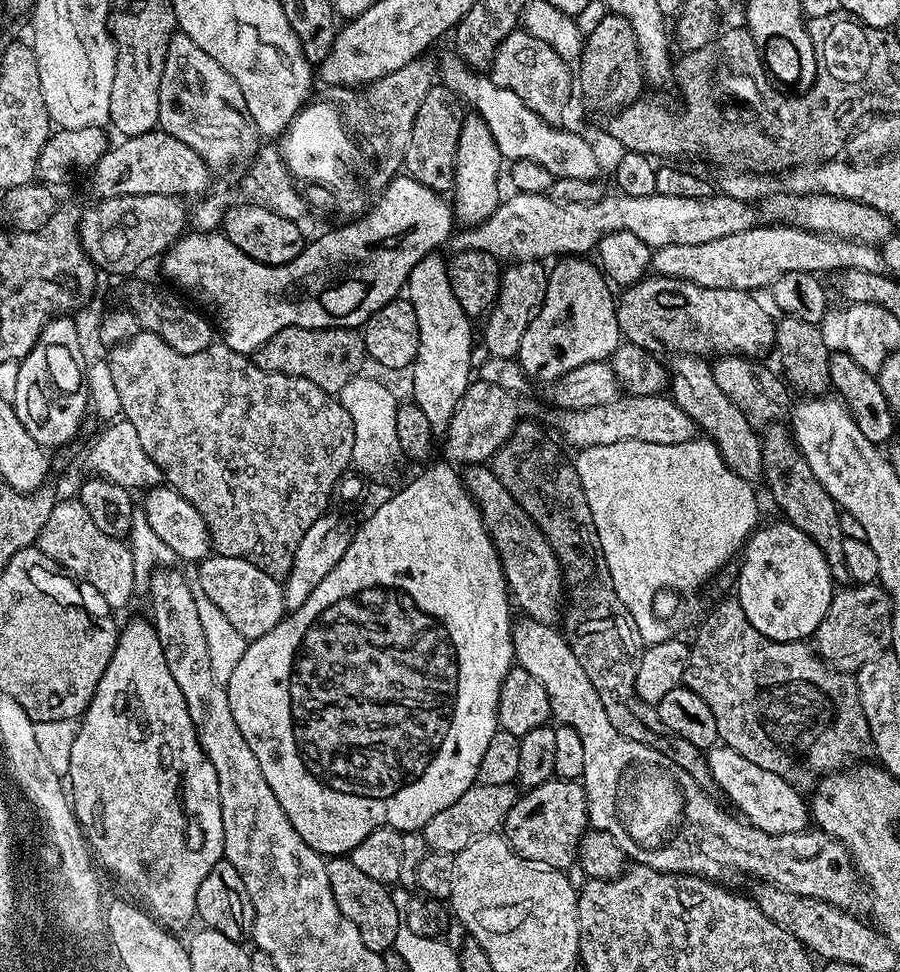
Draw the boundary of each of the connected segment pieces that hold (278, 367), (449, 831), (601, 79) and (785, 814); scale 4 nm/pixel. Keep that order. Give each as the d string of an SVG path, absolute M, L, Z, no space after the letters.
M290 325L289 328L278 331L257 349L254 353L254 359L263 372L277 372L287 376L306 378L322 390L339 394L346 386L346 382L350 382L354 377L361 375L363 368L360 367L366 364L366 353L364 351L363 335L355 328L310 329Z
M473 784L470 790L466 790L466 794L462 794L462 798L458 798L458 802L446 806L446 810L438 810L438 814L434 814L434 818L430 818L430 822L424 825L422 835L429 844L427 847L433 852L455 854L478 838L493 835L503 825L506 814L514 806L516 799L518 792L512 784Z
M607 14L585 35L580 59L576 62L576 86L585 106L594 112L613 114L641 99L640 91L646 88L644 67L638 54L636 35L626 18Z
M713 746L707 749L706 755L711 783L713 785L716 783L724 791L725 798L733 804L731 807L747 823L775 836L802 832L809 827L810 808L805 797L804 800L800 797L803 796L801 789L778 778L778 774L770 774L770 770L762 770L762 766L754 766L750 758L742 758L742 754L729 748Z

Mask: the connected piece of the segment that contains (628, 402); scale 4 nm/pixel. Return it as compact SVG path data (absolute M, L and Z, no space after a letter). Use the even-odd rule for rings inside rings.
M621 394L614 402L602 406L589 406L586 410L560 410L555 413L559 439L572 450L590 446L610 446L614 442L654 442L658 446L674 446L678 442L697 439L698 429L694 418L672 401L668 394L634 396Z

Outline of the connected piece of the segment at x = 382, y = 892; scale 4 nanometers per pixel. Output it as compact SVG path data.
M347 855L333 856L325 859L326 878L330 878L330 890L334 894L334 902L338 902L338 910L354 926L358 926L358 934L362 934L362 942L370 946L370 950L385 953L395 945L398 928L402 923L402 908L394 902L392 892L382 882L374 882L367 874L362 874L358 866Z

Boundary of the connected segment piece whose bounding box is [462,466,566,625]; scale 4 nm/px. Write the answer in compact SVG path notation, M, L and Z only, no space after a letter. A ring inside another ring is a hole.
M465 467L462 479L465 490L478 506L482 522L494 542L494 550L504 567L504 581L508 584L515 607L520 607L524 611L521 613L529 620L555 625L561 619L566 593L564 575L550 542L546 542L534 518L530 518L530 514L526 514L526 510L522 510L518 502L514 502L514 494L510 494L510 490L506 490L506 486L498 482L491 467Z

